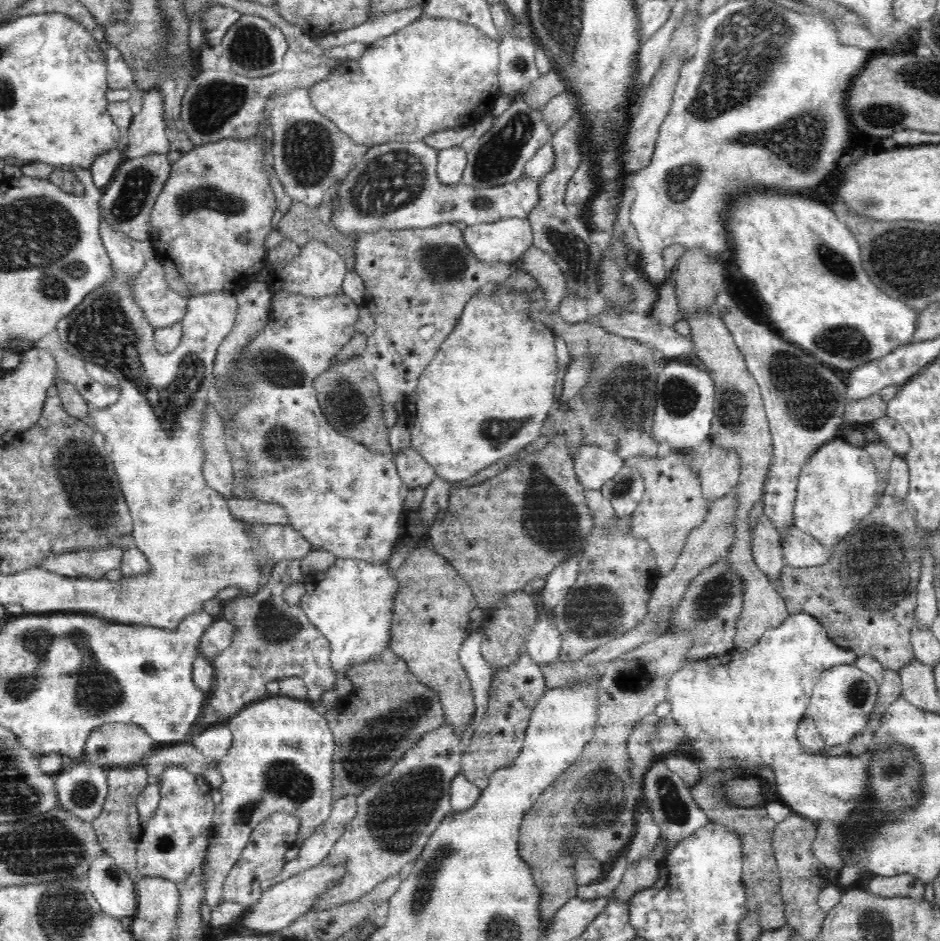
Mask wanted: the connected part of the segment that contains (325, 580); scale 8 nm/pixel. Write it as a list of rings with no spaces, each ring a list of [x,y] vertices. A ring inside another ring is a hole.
[[[337,557],[324,572],[304,580],[305,593],[299,605],[310,622],[329,640],[332,670],[339,672],[371,661],[391,642],[392,605],[398,583],[388,573],[386,562],[368,563]]]

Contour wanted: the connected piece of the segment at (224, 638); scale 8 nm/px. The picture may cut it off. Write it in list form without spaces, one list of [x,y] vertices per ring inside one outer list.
[[[217,619],[204,631],[199,642],[200,656],[212,660],[230,646],[235,625],[229,620]]]

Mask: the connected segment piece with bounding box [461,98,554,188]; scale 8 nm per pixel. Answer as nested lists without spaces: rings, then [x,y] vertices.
[[[523,98],[516,99],[467,153],[467,165],[461,183],[474,188],[488,188],[518,180],[525,176],[528,160],[551,140],[553,134],[545,125],[541,108],[532,108]]]

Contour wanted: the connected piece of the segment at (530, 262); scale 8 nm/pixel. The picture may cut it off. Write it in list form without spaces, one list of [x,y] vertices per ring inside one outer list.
[[[532,245],[518,260],[517,267],[528,272],[545,291],[549,310],[559,310],[562,300],[567,296],[567,283],[558,263],[548,253]]]

